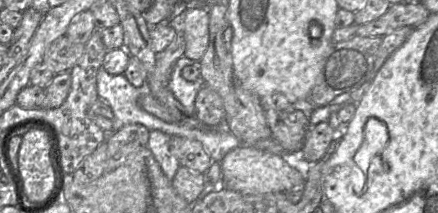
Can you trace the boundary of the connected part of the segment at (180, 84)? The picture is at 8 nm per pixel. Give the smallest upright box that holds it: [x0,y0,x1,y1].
[168,56,203,115]

